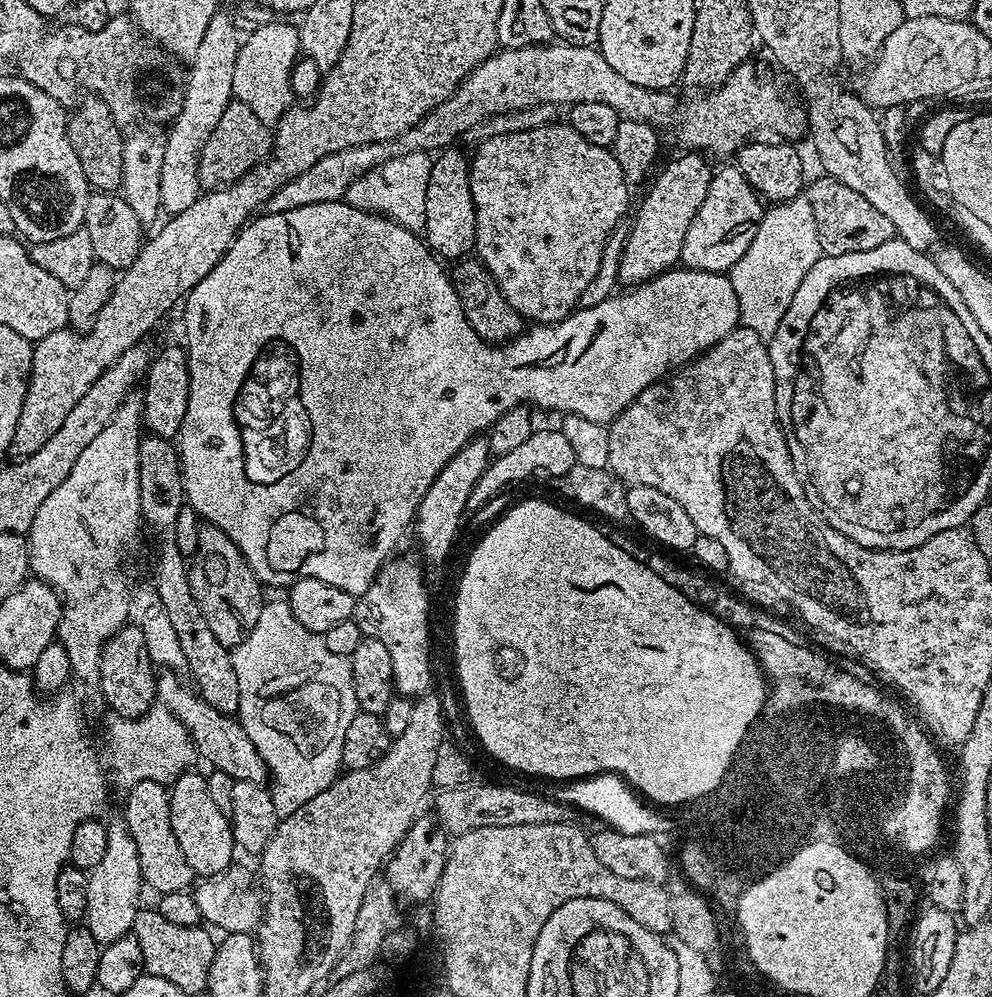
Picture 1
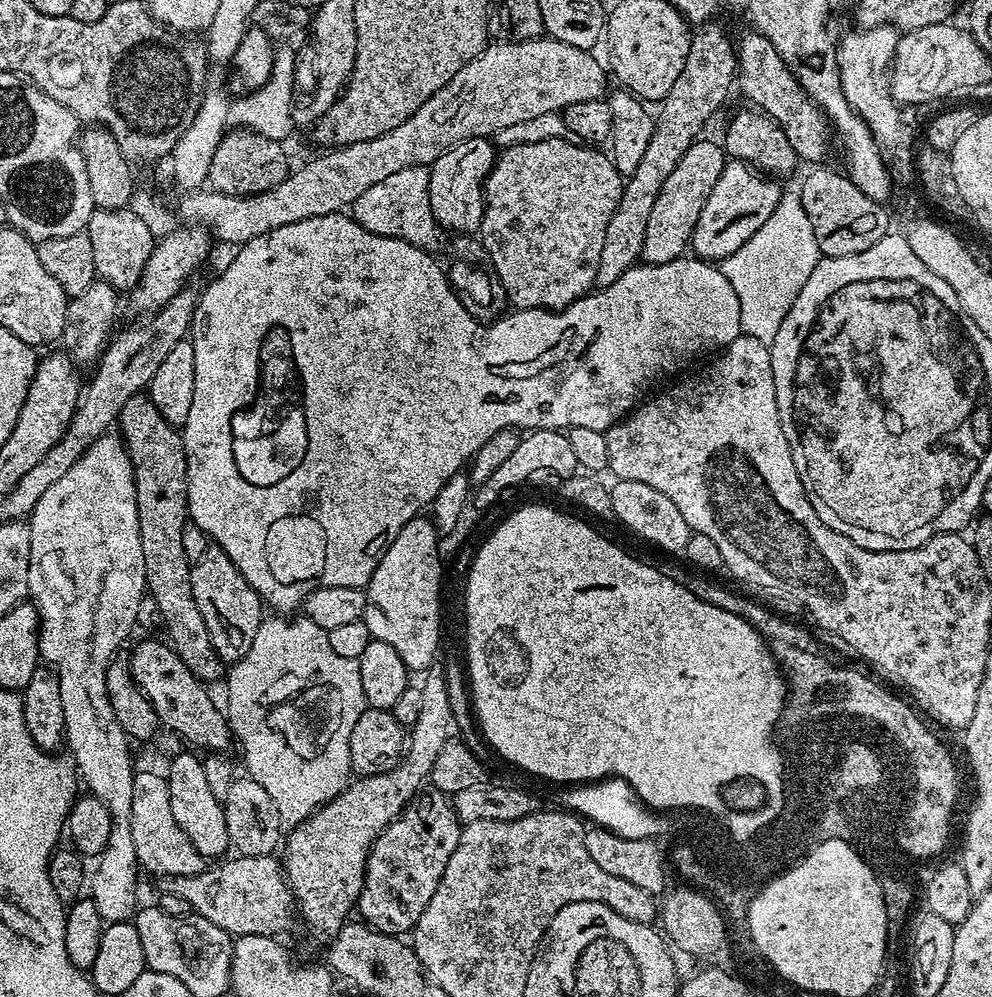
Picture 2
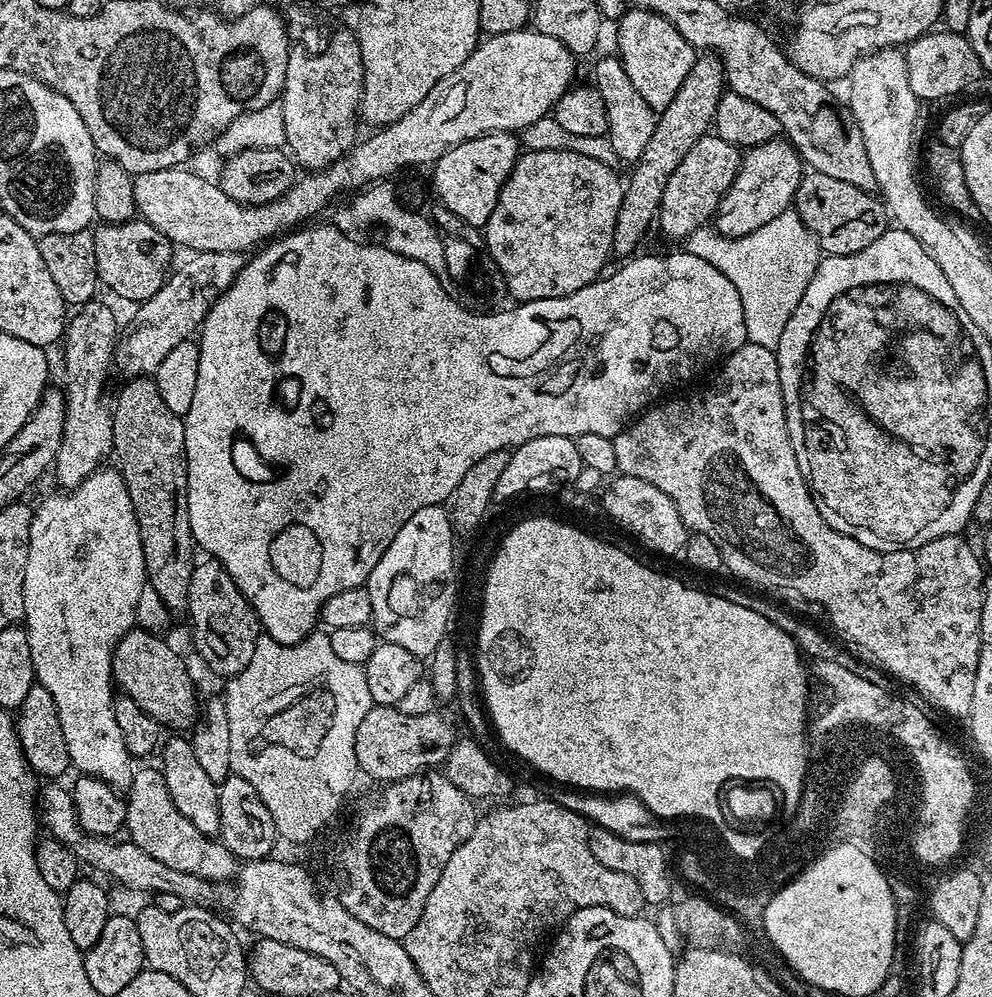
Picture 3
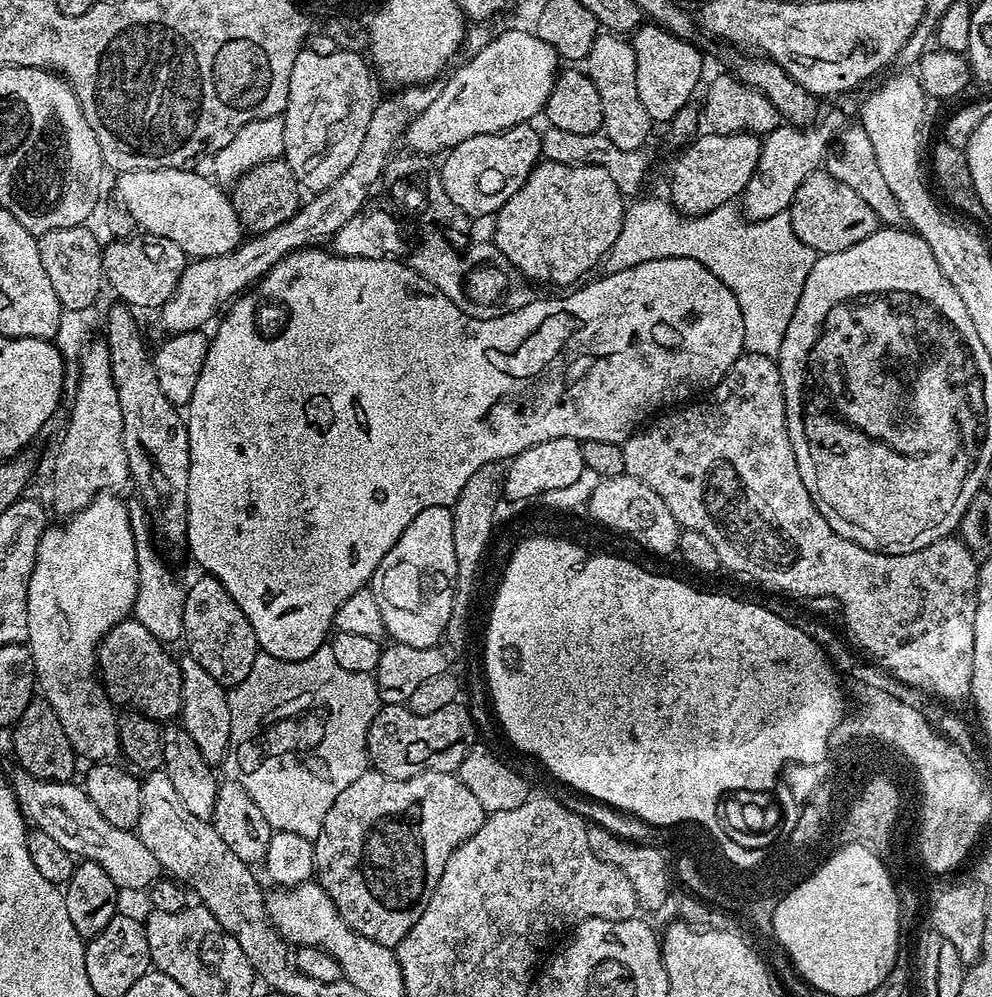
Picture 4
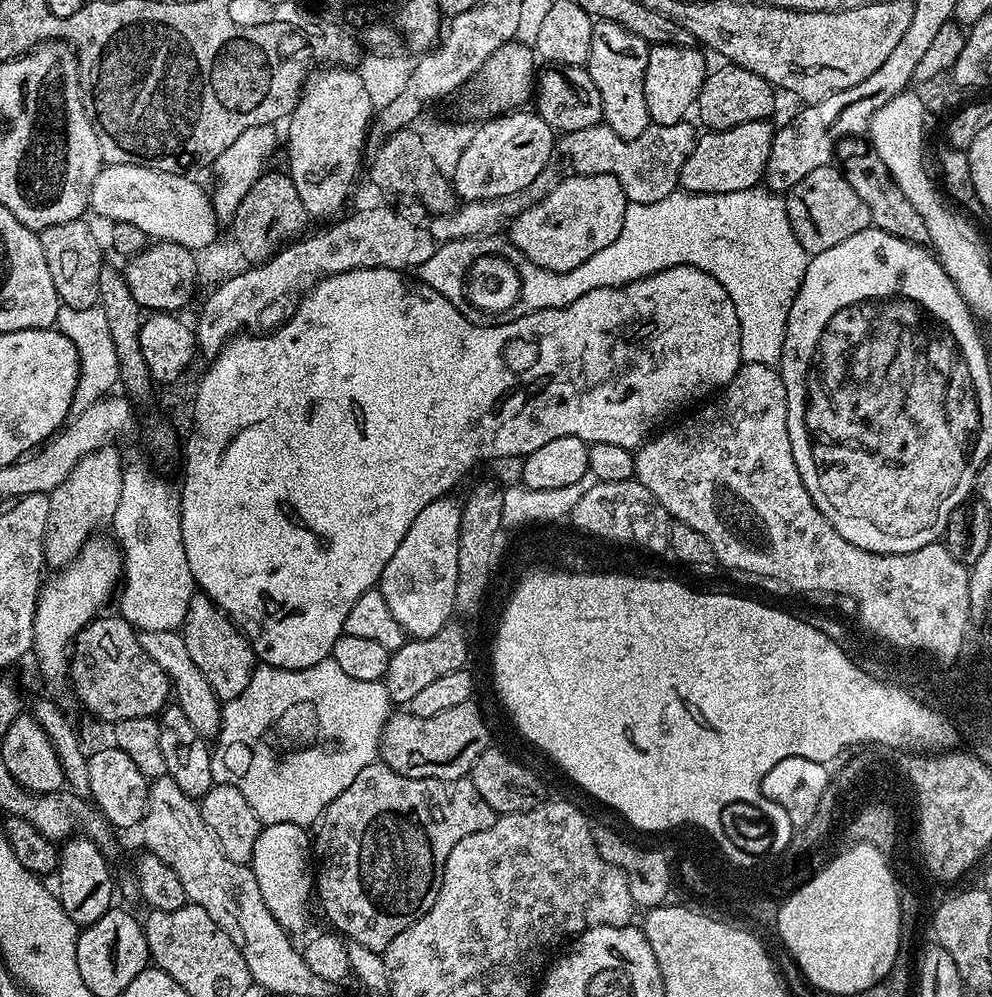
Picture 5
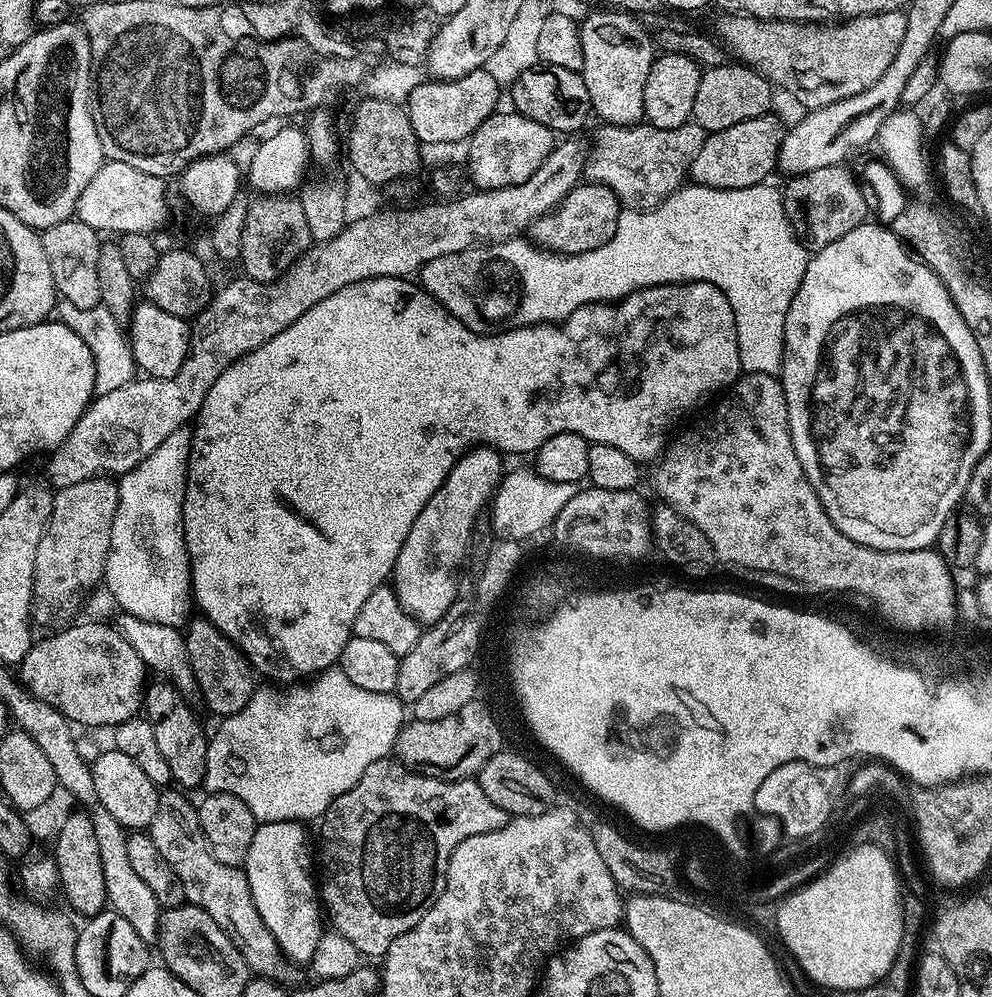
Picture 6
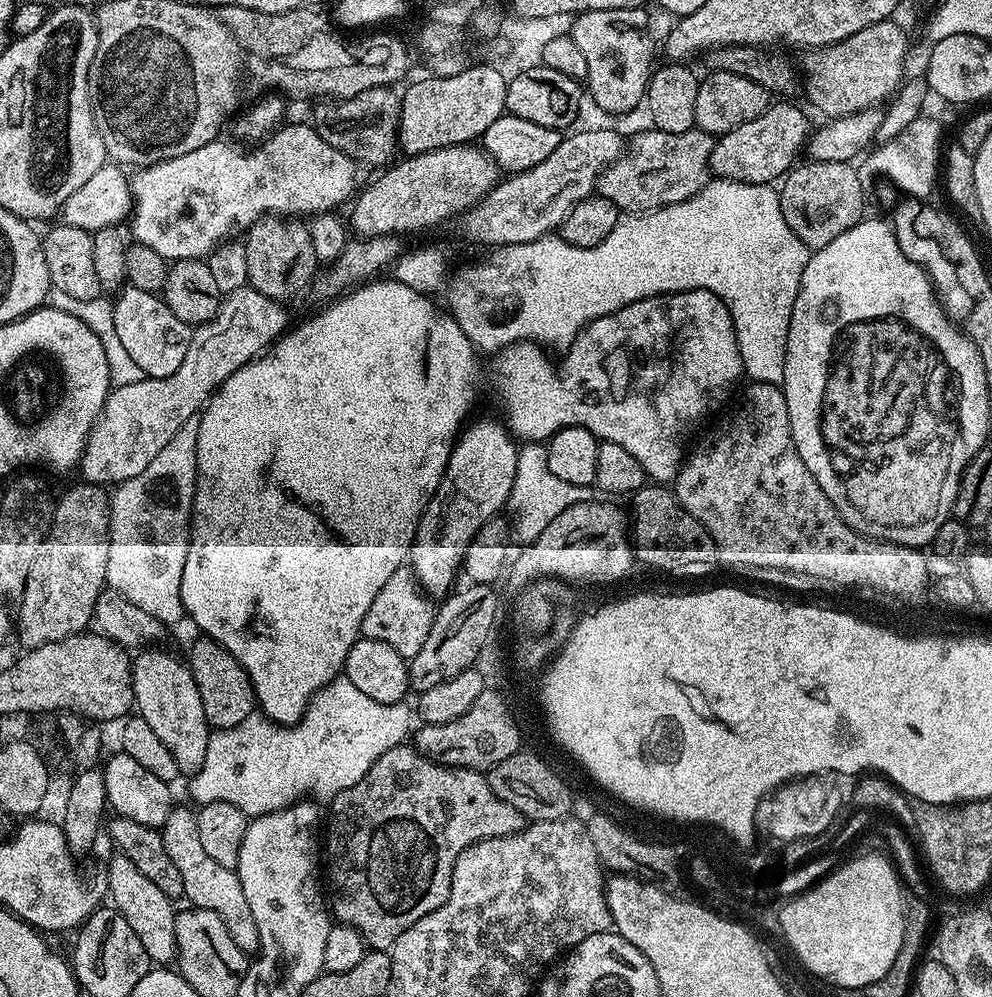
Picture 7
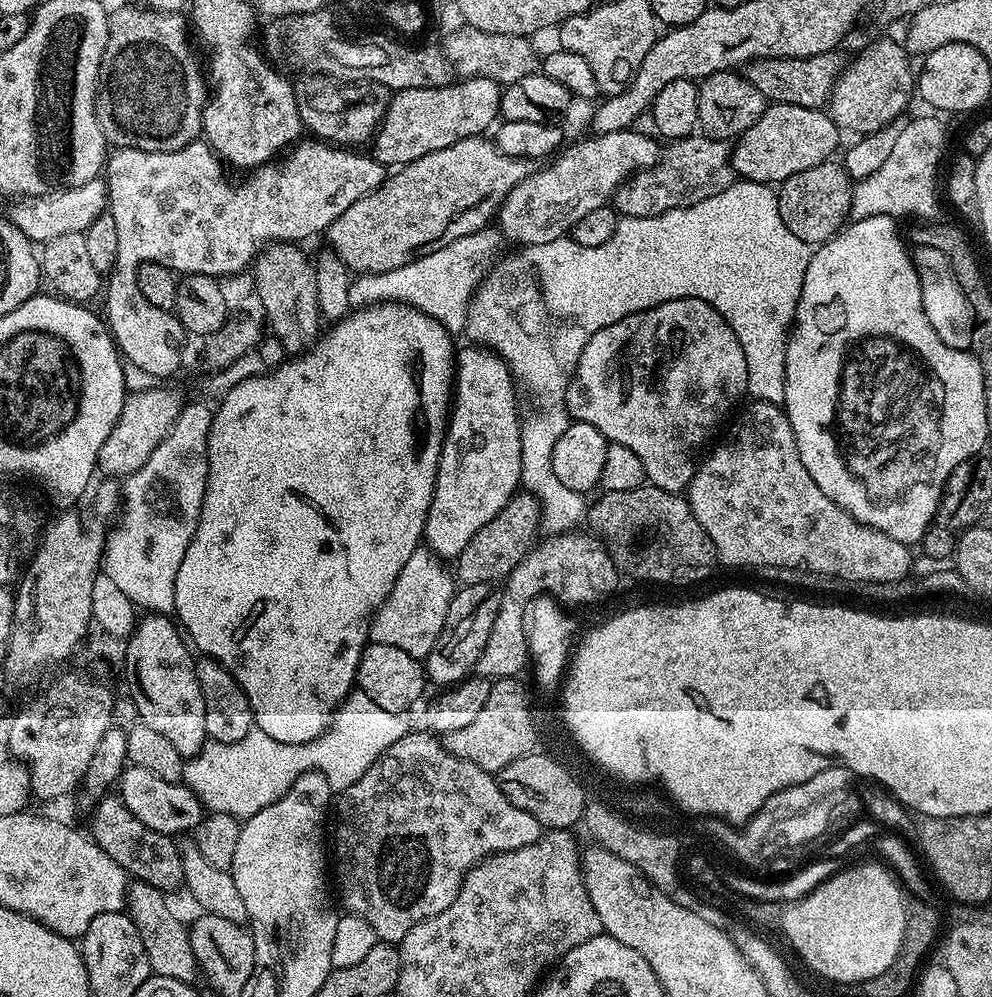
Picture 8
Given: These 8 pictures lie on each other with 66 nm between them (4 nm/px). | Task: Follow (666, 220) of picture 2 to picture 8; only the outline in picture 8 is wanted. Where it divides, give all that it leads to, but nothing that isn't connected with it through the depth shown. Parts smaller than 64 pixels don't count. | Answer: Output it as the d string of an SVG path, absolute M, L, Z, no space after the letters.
M769 103L762 118L750 126L731 145L732 168L741 180L779 186L786 178L810 166L831 161L840 144L841 129L837 128L827 111L806 106Z

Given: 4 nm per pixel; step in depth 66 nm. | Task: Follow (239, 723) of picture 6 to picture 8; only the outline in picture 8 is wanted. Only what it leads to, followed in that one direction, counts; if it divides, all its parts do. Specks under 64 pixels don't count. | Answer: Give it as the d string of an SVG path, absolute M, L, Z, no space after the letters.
M353 690L348 693L348 697L342 701L339 708L332 713L332 721L318 738L305 744L287 744L286 742L276 742L274 738L270 738L270 734L254 730L250 734L246 734L246 738L242 738L242 742L233 744L208 740L198 755L185 759L182 783L199 798L200 803L209 813L222 812L237 818L247 818L258 814L271 803L278 802L300 775L310 771L321 772L333 790L343 790L346 786L354 786L354 782L358 782L358 778L362 778L362 774L366 774L366 770L370 770L372 763L383 752L390 750L390 746L394 746L394 742L398 742L398 738L402 738L410 731L408 718L410 718L408 712L382 710L375 702L370 702L370 698L366 698L366 694Z

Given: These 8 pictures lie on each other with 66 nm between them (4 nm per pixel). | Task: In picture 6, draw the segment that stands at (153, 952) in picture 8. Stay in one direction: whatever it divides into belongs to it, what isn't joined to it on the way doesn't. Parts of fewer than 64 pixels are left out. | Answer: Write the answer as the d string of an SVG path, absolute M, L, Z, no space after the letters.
M102 802L92 804L87 813L90 819L96 816L94 838L98 838L98 854L102 854L102 878L106 878L106 894L111 911L122 914L122 918L126 918L126 922L134 926L138 938L155 941L160 934L162 909L158 898L154 898L154 893L150 891L150 886L146 886L146 882L142 882L142 877L134 871L130 854L126 854L129 833L106 811Z

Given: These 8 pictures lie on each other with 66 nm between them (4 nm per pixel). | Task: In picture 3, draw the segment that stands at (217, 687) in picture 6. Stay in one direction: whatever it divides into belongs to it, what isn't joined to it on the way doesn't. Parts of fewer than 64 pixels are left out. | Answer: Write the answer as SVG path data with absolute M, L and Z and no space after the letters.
M204 558L201 564L200 561L193 563L187 615L192 616L196 652L210 671L233 678L250 665L256 642L262 636L260 621L242 590L238 590L234 578L230 578L228 571L217 560Z

